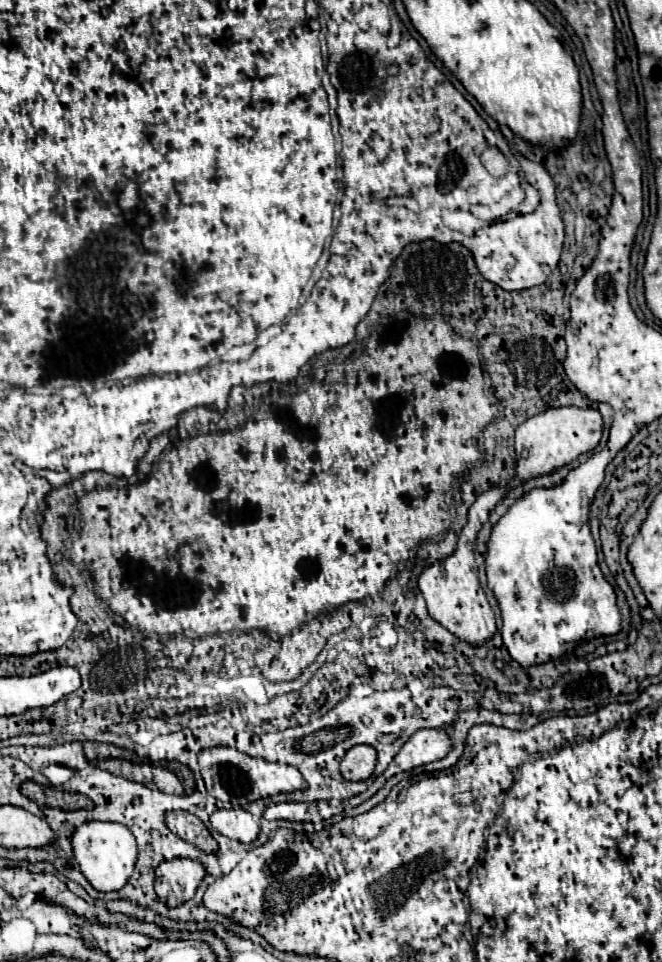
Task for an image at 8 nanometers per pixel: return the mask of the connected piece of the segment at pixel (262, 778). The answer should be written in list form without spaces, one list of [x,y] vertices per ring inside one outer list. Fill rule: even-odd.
[[[211,746],[199,750],[197,756],[207,792],[225,798],[225,802],[233,802],[233,806],[243,806],[247,802],[273,796],[279,792],[293,792],[305,788],[305,780],[297,768],[281,762],[269,762],[265,758],[253,758],[249,754],[241,754],[237,748],[231,746]]]

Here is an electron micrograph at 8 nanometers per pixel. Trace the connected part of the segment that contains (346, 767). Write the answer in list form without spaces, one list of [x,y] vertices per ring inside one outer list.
[[[353,746],[341,760],[341,774],[351,782],[367,780],[373,774],[375,764],[377,750],[373,750],[373,746]]]

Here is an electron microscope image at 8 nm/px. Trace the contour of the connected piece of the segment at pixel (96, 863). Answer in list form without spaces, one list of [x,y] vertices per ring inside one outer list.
[[[83,822],[73,832],[73,852],[75,860],[91,882],[91,886],[99,892],[111,892],[125,886],[127,878],[133,874],[137,862],[137,842],[133,832],[119,822]]]

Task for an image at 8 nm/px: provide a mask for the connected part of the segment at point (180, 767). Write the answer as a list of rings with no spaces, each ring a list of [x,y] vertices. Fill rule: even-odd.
[[[171,760],[171,762],[167,762],[165,764],[179,780],[181,780],[181,784],[183,784],[183,788],[185,788],[185,792],[187,794],[191,794],[193,790],[195,790],[195,780],[193,780],[193,772],[185,766],[185,764],[181,764],[181,762],[177,762],[177,760]]]

